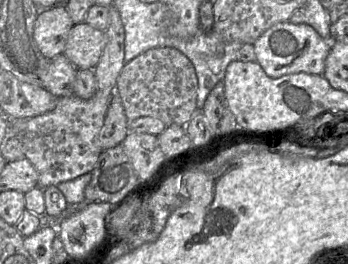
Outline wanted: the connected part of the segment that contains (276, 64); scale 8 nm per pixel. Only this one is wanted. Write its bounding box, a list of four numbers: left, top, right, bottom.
[254,21,332,78]

